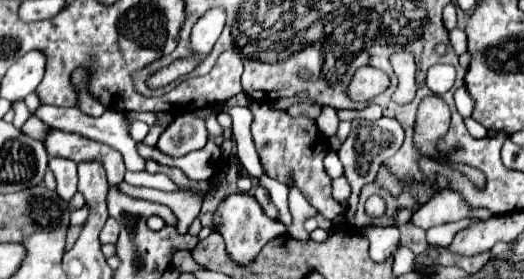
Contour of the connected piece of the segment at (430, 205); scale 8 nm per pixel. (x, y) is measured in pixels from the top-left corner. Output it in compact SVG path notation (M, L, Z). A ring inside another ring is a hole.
M444 189L414 213L414 225L422 229L430 229L434 225L442 225L450 221L460 221L460 219L488 221L490 217L492 213L488 209L472 209L468 203L462 201L460 193L452 189Z

